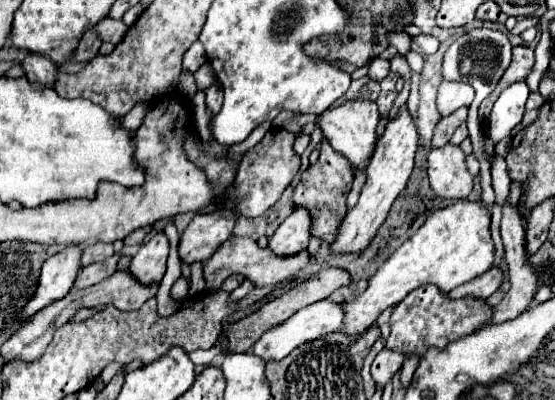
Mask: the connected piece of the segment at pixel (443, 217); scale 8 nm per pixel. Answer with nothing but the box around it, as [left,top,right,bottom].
[342,200,496,336]

